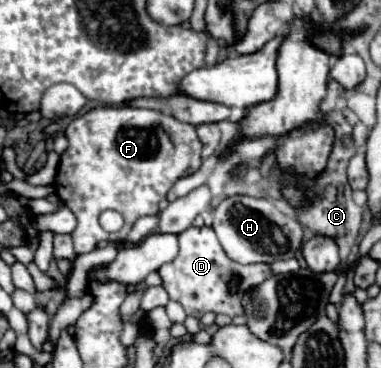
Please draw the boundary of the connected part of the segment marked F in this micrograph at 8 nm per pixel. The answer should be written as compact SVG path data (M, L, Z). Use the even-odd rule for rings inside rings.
M97 107L75 117L65 135L69 147L61 155L53 187L63 205L77 217L77 227L71 233L77 257L95 251L99 241L127 239L139 217L159 213L159 201L179 177L191 175L201 167L201 143L195 127L155 109ZM105 209L123 215L125 225L121 231L107 233L99 225L99 215Z

